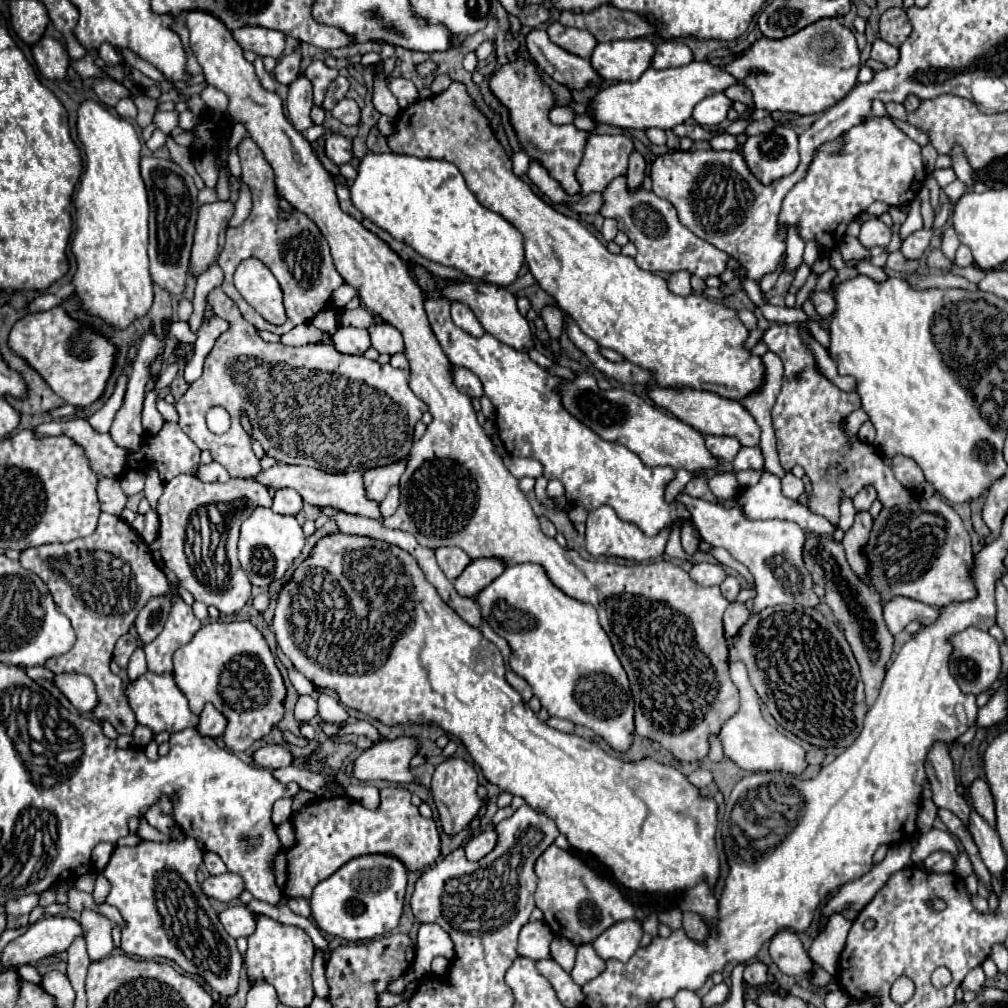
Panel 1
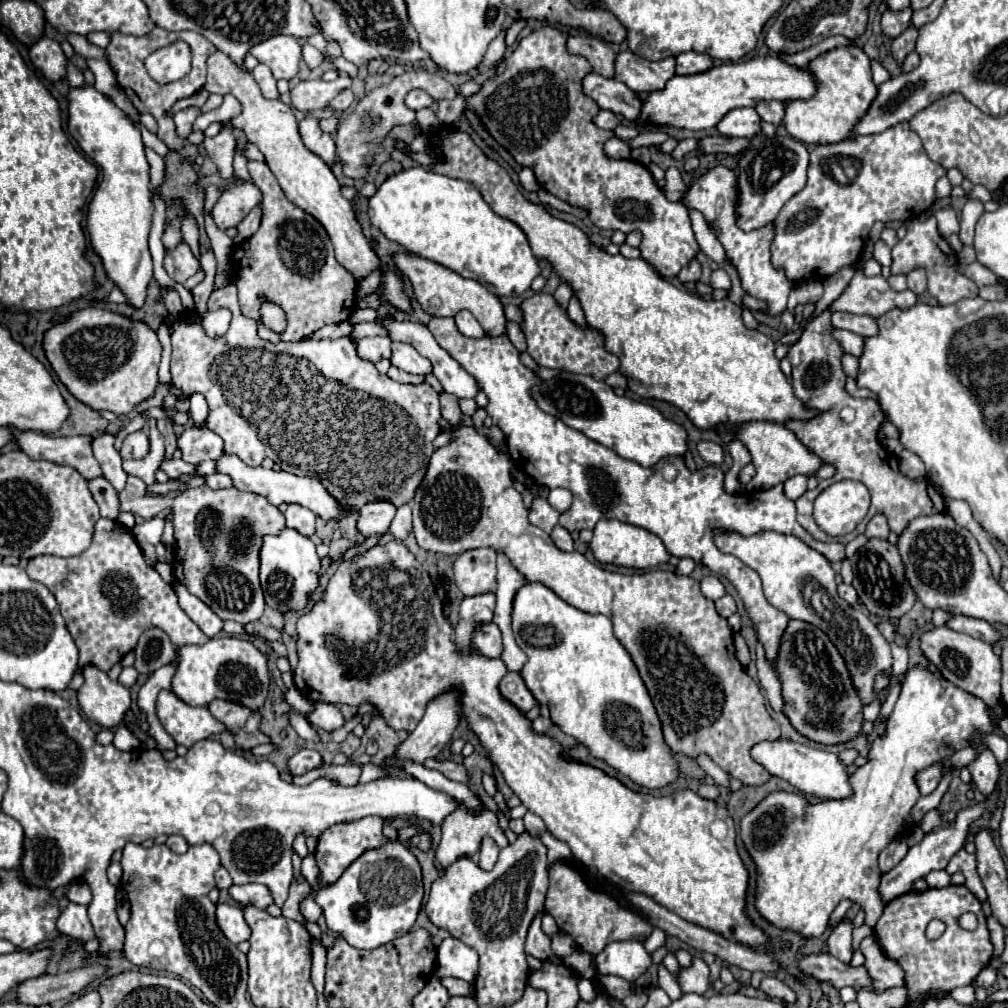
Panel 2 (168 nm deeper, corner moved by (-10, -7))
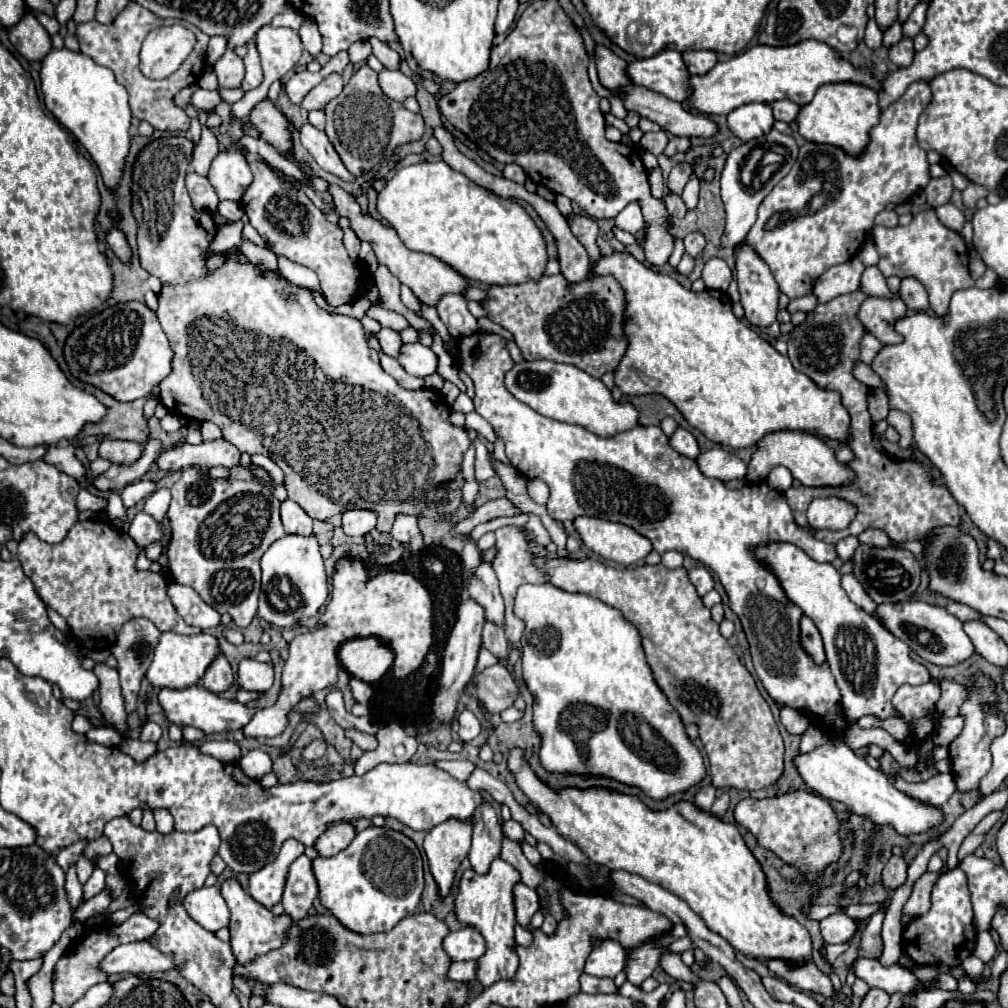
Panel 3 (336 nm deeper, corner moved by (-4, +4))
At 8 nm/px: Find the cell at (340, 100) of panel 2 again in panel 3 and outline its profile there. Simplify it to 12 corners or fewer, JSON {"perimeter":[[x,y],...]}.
{"perimeter":[[328,75],[302,101],[306,111],[324,109],[340,95],[344,83]]}

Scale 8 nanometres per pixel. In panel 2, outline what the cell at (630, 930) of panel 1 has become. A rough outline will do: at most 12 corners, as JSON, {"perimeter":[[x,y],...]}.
{"perimeter":[[636,940],[612,942],[594,960],[600,974],[636,982],[652,956]]}

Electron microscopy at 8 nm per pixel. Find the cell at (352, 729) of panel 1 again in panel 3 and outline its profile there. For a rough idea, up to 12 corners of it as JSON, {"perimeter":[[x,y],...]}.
{"perimeter":[[350,677],[350,689],[358,703],[370,705],[372,687]]}

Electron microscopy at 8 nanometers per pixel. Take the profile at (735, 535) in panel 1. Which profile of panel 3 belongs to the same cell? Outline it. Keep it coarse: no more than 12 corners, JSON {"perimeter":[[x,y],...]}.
{"perimeter":[[758,547],[820,629],[844,715],[898,717],[930,681],[910,647],[850,601],[832,563]]}

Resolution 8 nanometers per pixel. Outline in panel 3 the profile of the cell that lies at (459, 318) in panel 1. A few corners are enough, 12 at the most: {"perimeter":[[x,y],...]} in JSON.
{"perimeter":[[442,295],[436,311],[452,337],[478,331],[462,295]]}

